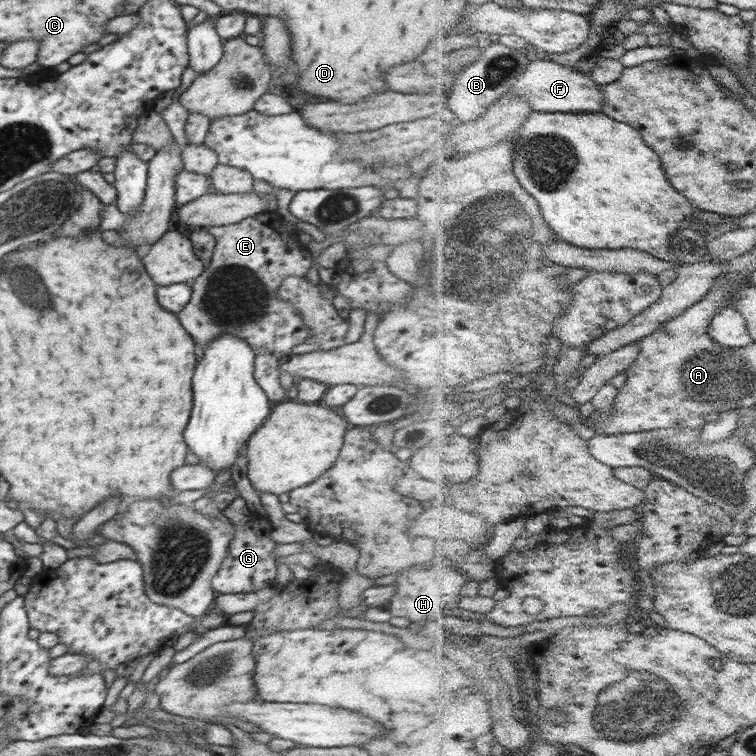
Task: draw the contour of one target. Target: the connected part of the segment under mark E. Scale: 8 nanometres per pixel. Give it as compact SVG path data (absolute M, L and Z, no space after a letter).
M273 211L249 216L236 224L200 227L200 230L209 232L215 238L213 255L202 275L190 283L194 296L191 296L185 307L176 314L188 334L204 348L213 338L220 335L234 335L245 340L255 352L253 375L258 386L264 390L270 400L279 401L287 393L279 381L280 360L286 358L291 348L305 342L309 331L300 318L298 308L294 307L295 304L280 300L277 297L277 290L280 283L288 276L306 277L313 260L310 251L305 246L290 239L282 224L283 217Z

